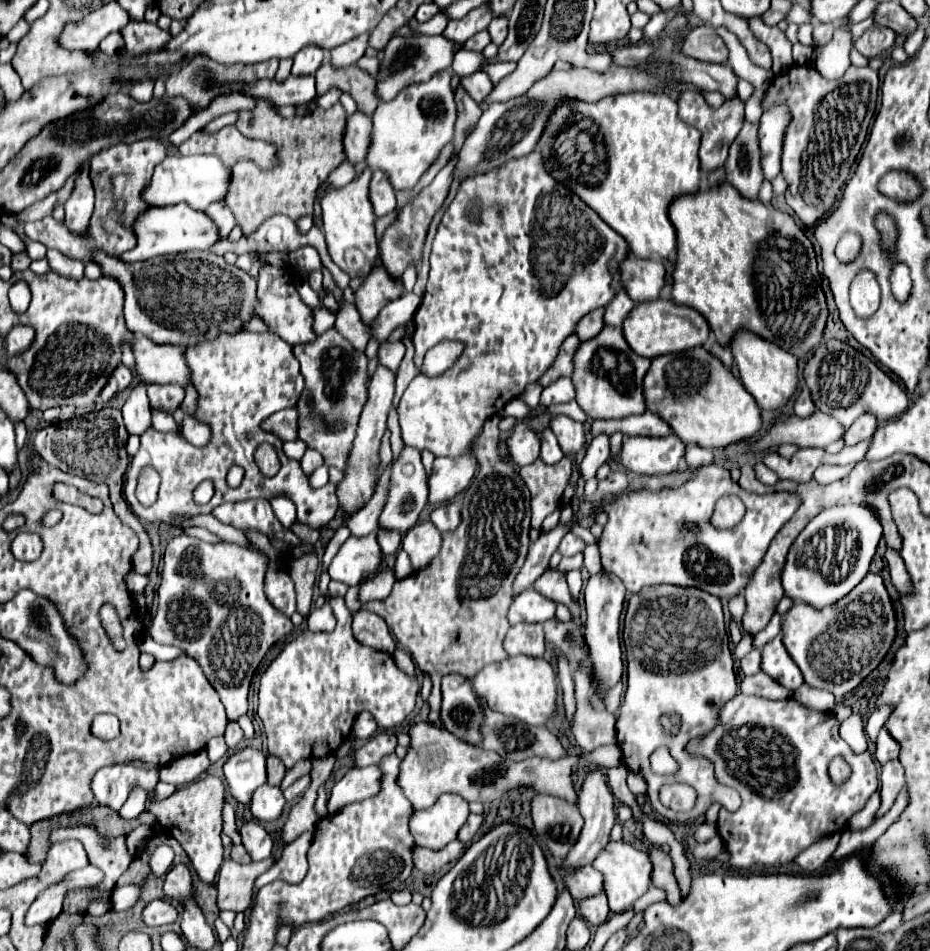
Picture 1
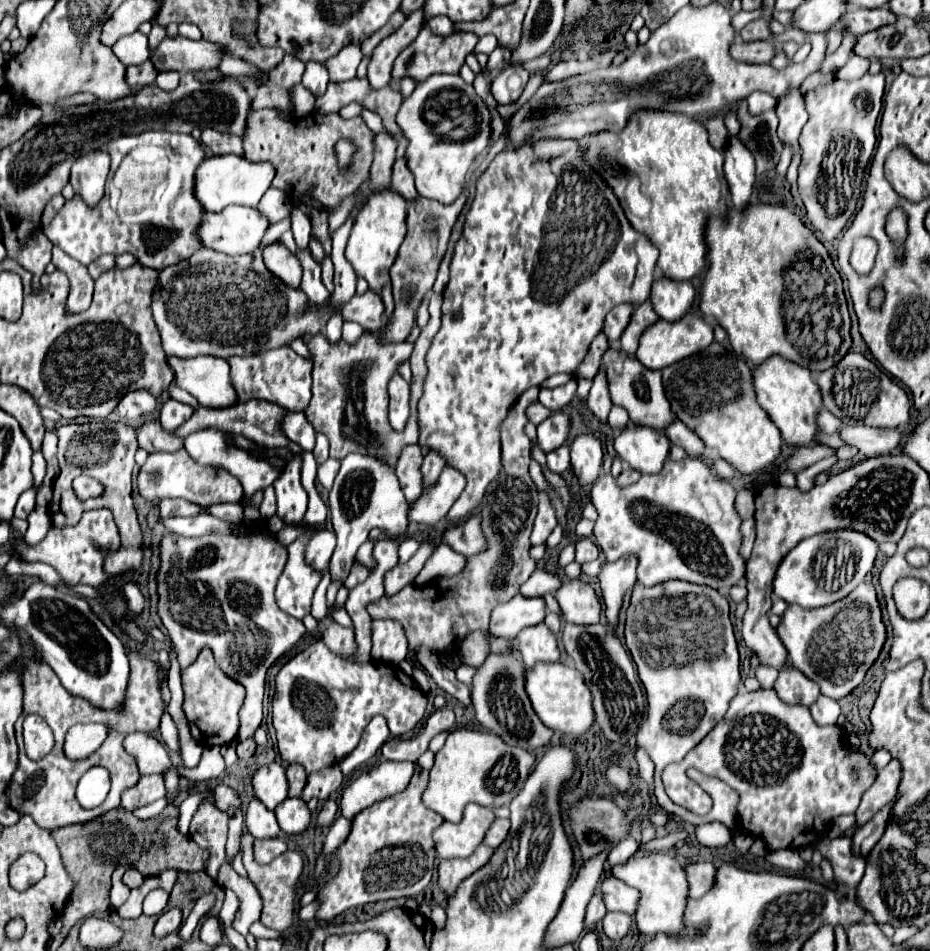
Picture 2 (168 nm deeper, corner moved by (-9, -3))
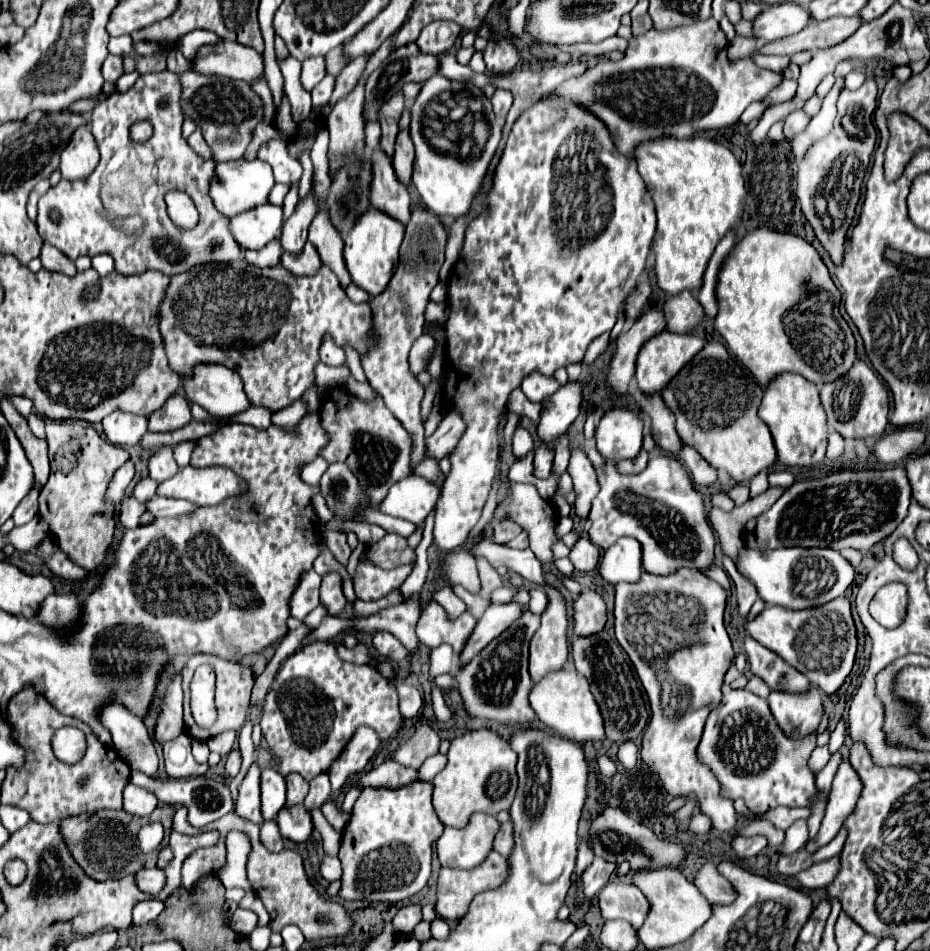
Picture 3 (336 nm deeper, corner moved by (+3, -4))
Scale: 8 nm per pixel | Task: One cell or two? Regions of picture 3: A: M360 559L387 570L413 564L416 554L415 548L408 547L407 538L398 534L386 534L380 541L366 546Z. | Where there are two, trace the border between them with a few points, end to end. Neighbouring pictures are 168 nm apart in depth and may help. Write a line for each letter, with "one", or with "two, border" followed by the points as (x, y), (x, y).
A: one

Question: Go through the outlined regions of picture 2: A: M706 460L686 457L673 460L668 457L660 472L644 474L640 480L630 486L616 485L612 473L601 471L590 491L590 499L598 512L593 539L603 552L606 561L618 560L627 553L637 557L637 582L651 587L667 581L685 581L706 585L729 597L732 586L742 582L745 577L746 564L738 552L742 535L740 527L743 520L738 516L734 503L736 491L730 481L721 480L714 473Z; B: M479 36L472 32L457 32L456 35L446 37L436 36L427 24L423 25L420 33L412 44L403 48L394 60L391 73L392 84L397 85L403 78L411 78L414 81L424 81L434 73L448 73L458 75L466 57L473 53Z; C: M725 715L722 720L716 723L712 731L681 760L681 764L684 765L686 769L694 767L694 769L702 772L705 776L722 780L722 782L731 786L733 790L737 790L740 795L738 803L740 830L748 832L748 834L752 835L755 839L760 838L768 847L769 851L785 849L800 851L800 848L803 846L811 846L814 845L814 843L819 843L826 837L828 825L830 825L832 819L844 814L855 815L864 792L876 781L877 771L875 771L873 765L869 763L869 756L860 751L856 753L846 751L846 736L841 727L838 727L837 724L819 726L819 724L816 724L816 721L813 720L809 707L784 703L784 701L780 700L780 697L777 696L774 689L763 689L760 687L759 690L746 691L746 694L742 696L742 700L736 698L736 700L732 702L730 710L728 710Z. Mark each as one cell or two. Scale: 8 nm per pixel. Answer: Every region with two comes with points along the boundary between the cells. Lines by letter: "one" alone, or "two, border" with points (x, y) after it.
A: one
B: one
C: one

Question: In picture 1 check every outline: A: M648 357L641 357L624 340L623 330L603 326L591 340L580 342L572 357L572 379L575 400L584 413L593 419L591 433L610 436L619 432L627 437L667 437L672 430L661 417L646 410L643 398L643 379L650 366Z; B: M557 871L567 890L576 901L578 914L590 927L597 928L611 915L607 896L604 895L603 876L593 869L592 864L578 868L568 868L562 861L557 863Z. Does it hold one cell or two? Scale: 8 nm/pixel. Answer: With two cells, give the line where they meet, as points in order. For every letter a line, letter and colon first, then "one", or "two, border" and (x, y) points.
A: two, border (646, 410), (641, 414), (624, 416), (622, 418), (596, 418), (594, 420)
B: two, border (603, 894), (595, 893), (591, 896), (584, 896), (576, 902)

